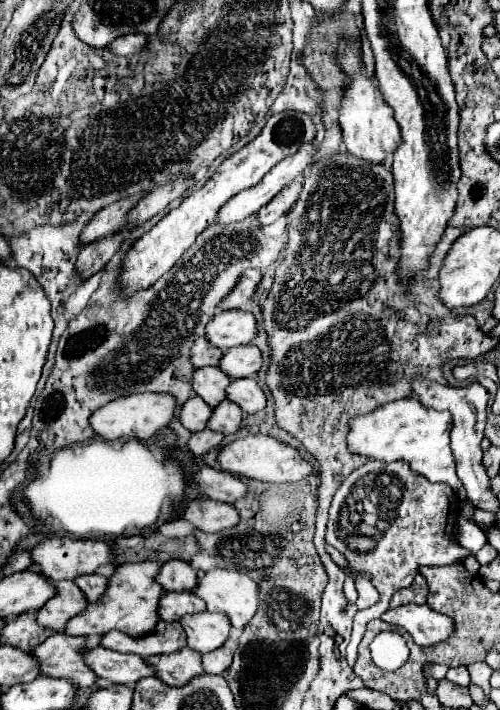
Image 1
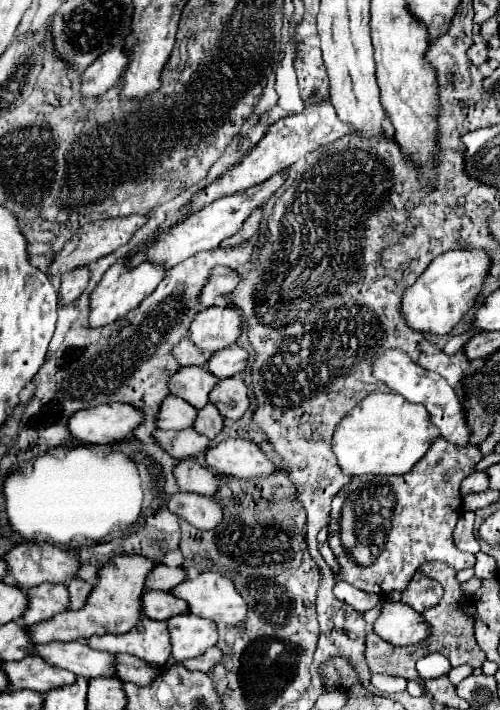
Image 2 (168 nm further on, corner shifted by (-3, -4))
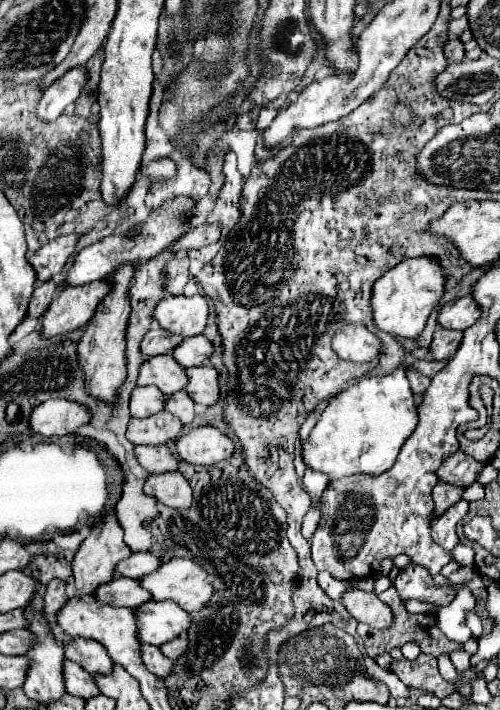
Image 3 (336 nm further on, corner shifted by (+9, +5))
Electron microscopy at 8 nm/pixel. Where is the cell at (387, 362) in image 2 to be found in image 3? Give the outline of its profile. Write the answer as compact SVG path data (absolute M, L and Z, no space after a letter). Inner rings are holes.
M344 324L332 338L332 350L352 362L370 362L382 356L380 338L362 324Z

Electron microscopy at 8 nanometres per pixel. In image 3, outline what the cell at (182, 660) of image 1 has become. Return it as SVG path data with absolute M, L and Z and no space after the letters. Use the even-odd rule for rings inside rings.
M76 636L72 638L72 644L64 644L64 656L80 664L90 674L112 672L112 660L108 652L104 652L104 646L96 644L96 640L84 640Z

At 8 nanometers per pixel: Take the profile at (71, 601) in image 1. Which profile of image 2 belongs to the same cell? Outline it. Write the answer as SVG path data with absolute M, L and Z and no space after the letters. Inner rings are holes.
M38 585L28 591L28 609L22 617L24 625L36 625L40 621L48 621L56 613L68 611L68 589L64 585Z

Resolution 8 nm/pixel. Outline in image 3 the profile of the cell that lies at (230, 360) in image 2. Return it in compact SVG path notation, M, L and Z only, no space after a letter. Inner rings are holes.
M200 334L200 336L184 338L184 340L172 350L172 356L180 362L182 368L206 364L206 362L210 360L210 354L212 354L212 344L210 344L202 334Z

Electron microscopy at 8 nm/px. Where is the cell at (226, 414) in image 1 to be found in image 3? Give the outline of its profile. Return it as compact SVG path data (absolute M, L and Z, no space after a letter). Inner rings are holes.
M184 390L168 396L164 400L164 410L168 410L170 414L174 414L176 418L180 418L182 424L190 424L194 420L194 416L196 416L194 402L192 402L192 398Z

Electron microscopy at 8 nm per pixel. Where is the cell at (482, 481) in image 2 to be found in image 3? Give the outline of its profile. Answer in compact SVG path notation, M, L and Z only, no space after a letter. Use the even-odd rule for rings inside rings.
M438 482L432 488L432 498L434 498L434 504L436 504L436 516L434 518L438 518L450 506L454 506L462 498L462 492L464 492L464 488L460 488L460 486L452 486L448 482Z

